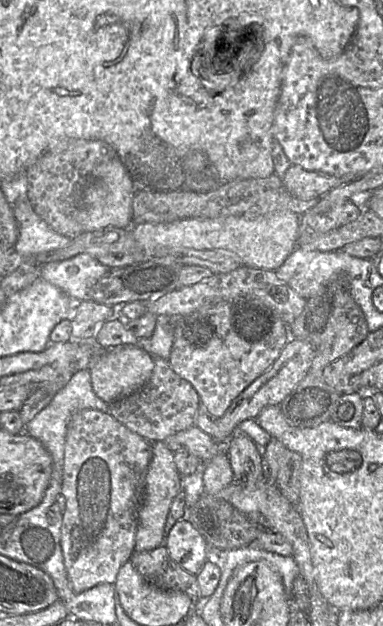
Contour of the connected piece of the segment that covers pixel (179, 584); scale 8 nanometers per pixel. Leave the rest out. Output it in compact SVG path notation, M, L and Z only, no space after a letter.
M164 544L151 551L134 551L129 561L148 584L161 590L186 593L192 601L192 608L201 599L196 575L182 569L170 557Z

